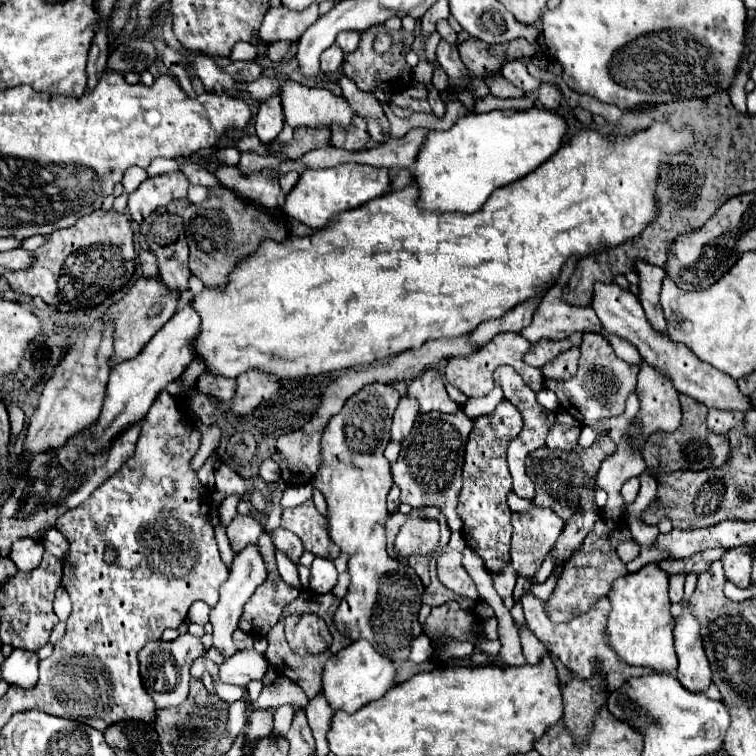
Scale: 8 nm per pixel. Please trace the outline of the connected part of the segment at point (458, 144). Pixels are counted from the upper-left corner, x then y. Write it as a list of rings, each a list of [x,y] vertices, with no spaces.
[[[529,108],[529,110],[493,110],[487,114],[467,114],[457,120],[451,130],[431,132],[427,136],[427,144],[419,150],[419,160],[413,170],[413,176],[419,186],[419,206],[427,210],[447,210],[447,212],[475,212],[483,208],[487,198],[495,188],[507,186],[527,172],[533,172],[543,160],[555,154],[561,138],[565,134],[565,120],[555,112],[547,112],[545,108]]]

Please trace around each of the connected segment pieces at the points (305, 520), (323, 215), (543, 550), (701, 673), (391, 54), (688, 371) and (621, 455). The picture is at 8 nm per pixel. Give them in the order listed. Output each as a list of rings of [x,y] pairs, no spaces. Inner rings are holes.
[[[311,500],[297,508],[283,510],[281,526],[295,532],[303,540],[305,550],[327,560],[335,560],[339,556],[339,546],[333,544],[331,538],[327,536],[325,516],[319,514]]]
[[[339,164],[331,168],[309,168],[301,174],[297,186],[287,194],[287,202],[283,212],[315,230],[325,228],[337,214],[359,208],[361,204],[379,198],[391,192],[391,176],[389,168],[375,168],[367,164]]]
[[[535,506],[531,512],[521,512],[513,514],[513,542],[511,542],[511,564],[517,570],[517,574],[533,578],[539,566],[543,564],[545,556],[549,550],[553,550],[559,534],[563,532],[565,522],[549,508],[539,508]]]
[[[683,602],[681,616],[677,618],[675,630],[675,650],[679,656],[677,680],[691,692],[707,690],[711,684],[709,660],[703,650],[703,640],[699,636],[699,620],[693,614],[689,602]]]
[[[381,24],[377,26],[371,26],[367,28],[363,34],[361,34],[361,40],[359,40],[359,46],[355,52],[347,54],[345,60],[343,60],[343,74],[347,78],[351,78],[359,90],[365,90],[365,92],[373,92],[375,88],[383,88],[387,92],[401,92],[401,90],[407,90],[409,84],[411,84],[411,66],[405,62],[405,54],[411,50],[413,46],[413,40],[415,40],[415,34],[401,28],[401,30],[393,30],[393,40],[395,44],[391,46],[391,50],[387,50],[385,54],[375,54],[373,52],[373,40],[377,36],[377,32],[385,30]]]
[[[599,284],[599,288],[595,290],[595,304],[591,304],[593,310],[597,312],[603,328],[627,342],[631,342],[641,358],[653,366],[661,376],[665,376],[667,380],[671,380],[671,384],[677,388],[677,392],[681,394],[687,394],[691,398],[695,398],[697,402],[705,404],[707,408],[719,408],[719,410],[749,410],[751,408],[751,402],[749,398],[745,398],[739,390],[737,390],[737,384],[731,376],[719,372],[717,368],[713,368],[711,364],[705,364],[701,362],[687,346],[671,340],[669,334],[663,334],[663,332],[657,332],[649,322],[647,322],[647,316],[639,304],[639,300],[619,288],[617,284]]]
[[[619,442],[617,450],[613,456],[609,456],[599,472],[597,472],[597,486],[609,494],[607,500],[607,510],[611,508],[613,512],[605,512],[605,518],[619,518],[625,510],[625,502],[621,498],[621,486],[633,478],[645,472],[645,460],[643,456],[635,456],[635,452],[627,452],[627,444]]]

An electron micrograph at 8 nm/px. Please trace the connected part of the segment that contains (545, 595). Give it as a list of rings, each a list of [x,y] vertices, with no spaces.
[[[551,575],[544,583],[535,584],[531,588],[531,593],[538,598],[547,600],[553,593],[554,588],[557,585],[558,577]]]

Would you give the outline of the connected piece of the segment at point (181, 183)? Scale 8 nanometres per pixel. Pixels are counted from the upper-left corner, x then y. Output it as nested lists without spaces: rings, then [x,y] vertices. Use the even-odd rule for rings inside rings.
[[[183,172],[161,174],[155,178],[147,178],[133,194],[129,194],[129,216],[133,222],[143,222],[149,214],[153,214],[159,206],[167,206],[173,198],[187,198],[189,180]]]

